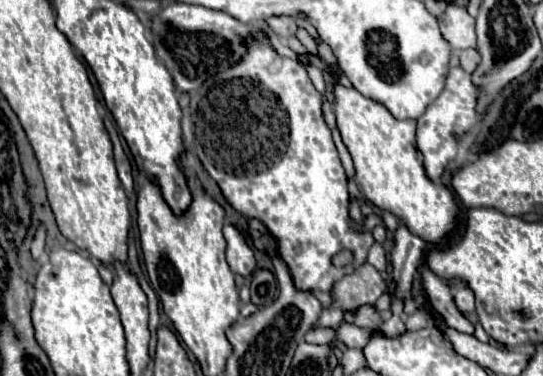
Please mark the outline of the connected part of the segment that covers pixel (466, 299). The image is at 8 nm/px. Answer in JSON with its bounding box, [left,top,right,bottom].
[453,282,475,312]

